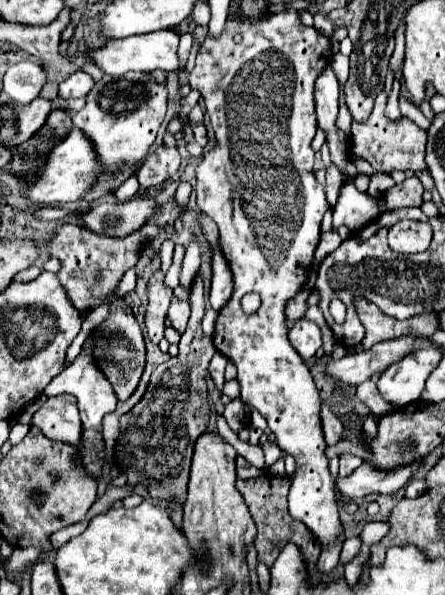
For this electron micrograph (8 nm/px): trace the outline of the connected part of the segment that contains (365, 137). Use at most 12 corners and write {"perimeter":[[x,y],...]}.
{"perimeter":[[378,94],[352,124],[352,154],[372,168],[428,172],[426,132],[384,114]]}

